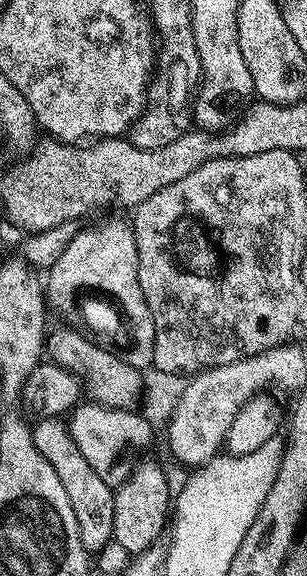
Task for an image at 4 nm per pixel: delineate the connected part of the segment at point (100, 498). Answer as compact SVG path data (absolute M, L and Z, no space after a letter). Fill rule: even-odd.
M43 418L33 426L35 448L43 452L43 460L55 468L63 489L71 500L71 508L75 508L75 520L79 524L79 540L83 540L86 552L96 552L113 541L113 492L114 487L99 480L91 464L83 460L83 452L75 448L75 440L71 440L69 427L61 418Z

